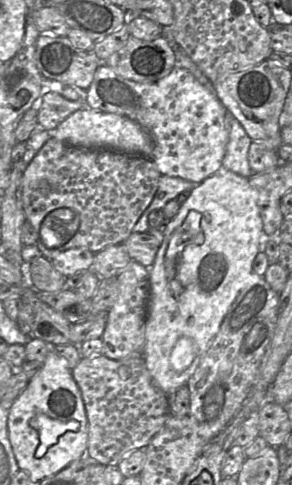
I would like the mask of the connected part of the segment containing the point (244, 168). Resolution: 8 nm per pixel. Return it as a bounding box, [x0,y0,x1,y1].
[222,117,254,178]

